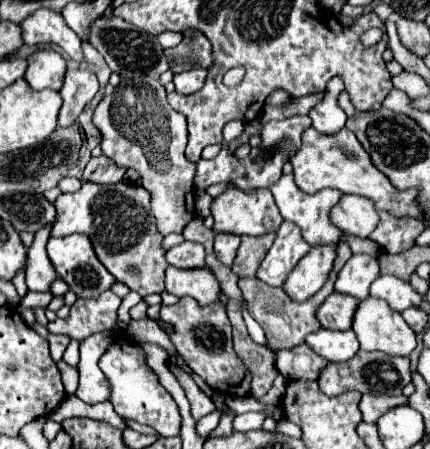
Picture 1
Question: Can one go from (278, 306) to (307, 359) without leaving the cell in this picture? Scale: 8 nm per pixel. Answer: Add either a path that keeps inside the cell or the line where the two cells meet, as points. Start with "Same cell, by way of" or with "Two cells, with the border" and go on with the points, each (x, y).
Two cells, with the border (275, 351), (279, 349), (292, 349), (293, 347), (298, 347), (299, 345), (305, 343)

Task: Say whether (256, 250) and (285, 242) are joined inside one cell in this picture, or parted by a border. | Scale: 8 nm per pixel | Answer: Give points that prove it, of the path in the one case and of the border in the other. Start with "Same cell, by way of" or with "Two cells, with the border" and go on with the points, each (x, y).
Two cells, with the border (255, 277), (262, 260), (264, 260), (268, 250), (270, 250), (274, 243), (277, 232)

